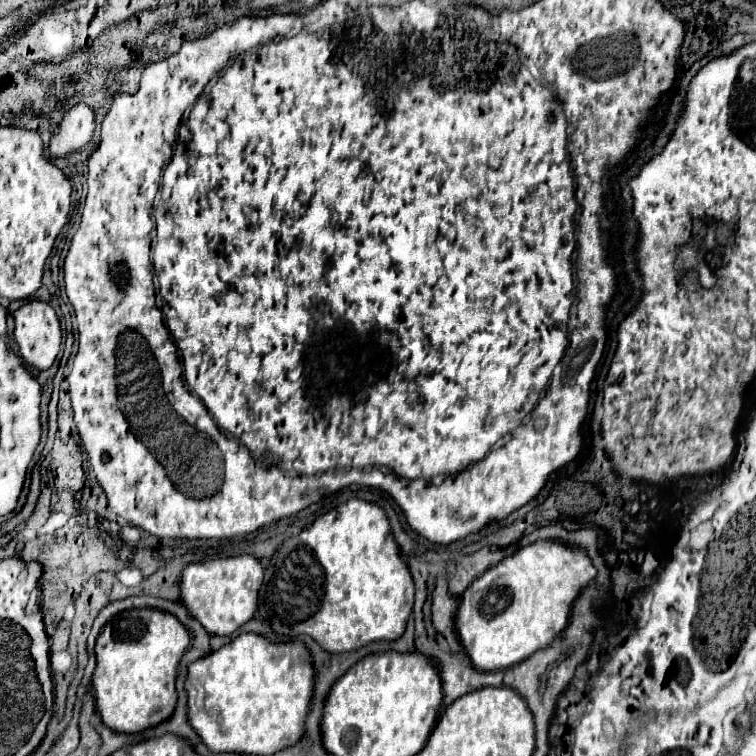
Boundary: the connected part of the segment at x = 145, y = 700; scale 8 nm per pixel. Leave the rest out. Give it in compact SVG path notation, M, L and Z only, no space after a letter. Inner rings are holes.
M139 608L113 616L97 636L97 666L91 680L103 724L113 732L133 734L165 722L177 704L175 676L189 642L187 628L167 612Z

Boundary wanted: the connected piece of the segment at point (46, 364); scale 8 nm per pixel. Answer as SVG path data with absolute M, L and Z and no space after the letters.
M31 300L13 316L14 338L23 360L39 370L51 368L62 344L62 330L55 310L47 302Z

